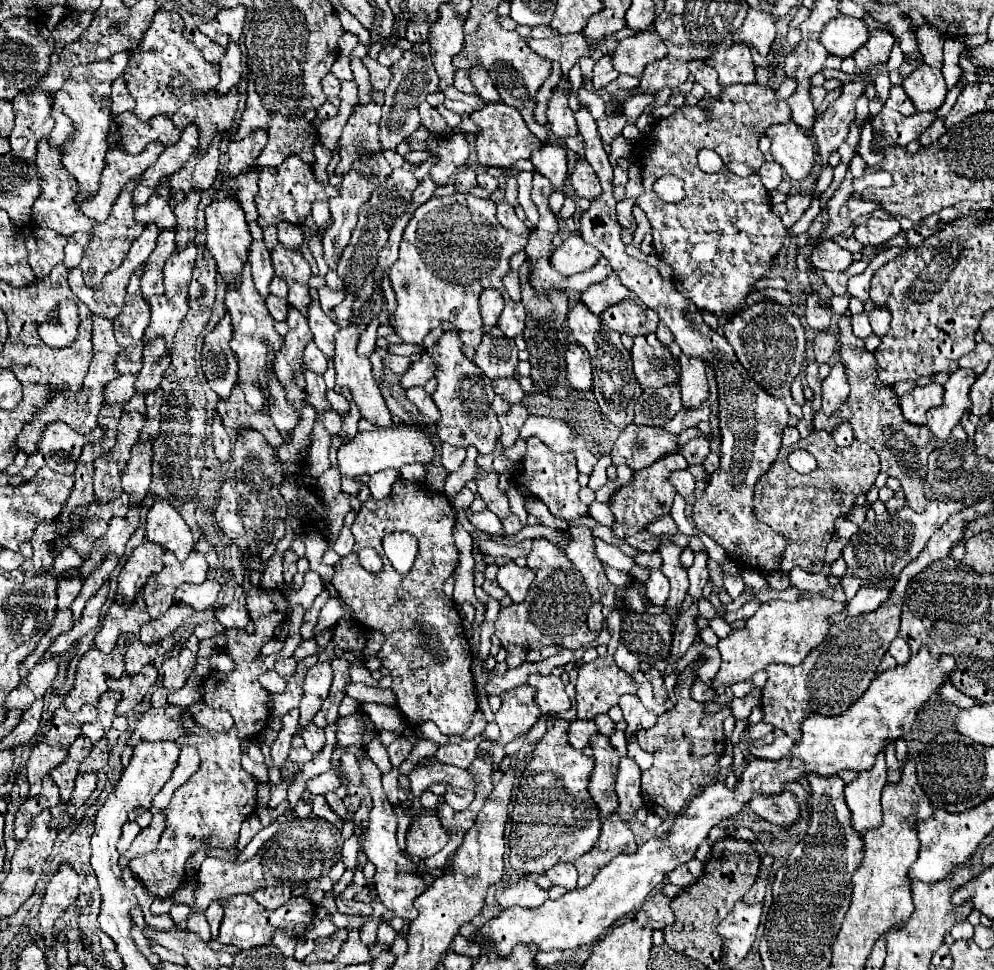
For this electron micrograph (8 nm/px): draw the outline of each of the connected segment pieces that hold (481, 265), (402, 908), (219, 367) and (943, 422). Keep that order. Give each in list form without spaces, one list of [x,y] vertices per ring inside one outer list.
[[[471,194],[429,198],[425,204],[421,204],[415,210],[411,222],[407,224],[407,228],[403,232],[401,246],[399,246],[399,258],[389,272],[391,286],[397,294],[395,322],[391,322],[391,326],[407,344],[421,344],[425,334],[429,330],[437,328],[441,322],[451,322],[459,330],[479,330],[483,326],[481,312],[479,312],[479,294],[485,288],[495,288],[501,292],[501,296],[505,300],[505,310],[497,322],[499,328],[509,338],[523,334],[523,328],[525,328],[523,304],[513,302],[505,294],[505,286],[501,282],[501,278],[509,272],[511,256],[515,252],[523,250],[523,244],[527,244],[527,238],[511,236],[507,230],[501,228],[501,224],[495,218],[495,202],[493,200],[475,198]]]
[[[361,752],[357,756],[357,764],[361,770],[361,778],[363,778],[363,786],[369,788],[371,796],[373,796],[373,808],[369,814],[369,826],[367,826],[367,842],[365,842],[365,854],[369,858],[369,862],[375,864],[377,872],[375,872],[375,888],[377,888],[377,896],[381,898],[381,902],[385,904],[385,908],[389,912],[393,912],[395,916],[401,916],[405,922],[409,922],[409,916],[417,916],[417,910],[413,908],[413,900],[422,894],[427,886],[425,886],[425,878],[421,876],[421,870],[415,862],[407,860],[405,856],[401,856],[401,850],[397,846],[397,818],[393,814],[393,808],[385,796],[385,790],[381,786],[381,770],[377,768],[377,764],[367,756],[367,752]]]
[[[229,312],[217,322],[217,326],[205,336],[203,344],[203,372],[209,386],[221,400],[229,398],[237,376],[237,360],[229,348],[231,340],[231,316]]]
[[[963,368],[949,374],[949,382],[945,384],[943,404],[927,412],[927,428],[933,432],[937,440],[947,440],[953,428],[961,422],[963,414],[969,412],[971,408],[969,390],[975,378],[977,378],[975,372]]]

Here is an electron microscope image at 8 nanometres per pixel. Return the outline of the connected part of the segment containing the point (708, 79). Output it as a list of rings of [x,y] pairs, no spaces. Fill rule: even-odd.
[[[703,58],[691,60],[691,62],[689,62],[689,72],[691,72],[691,74],[695,76],[695,80],[707,90],[709,96],[719,96],[719,92],[723,90],[723,88],[719,86],[719,82],[717,82],[715,70],[713,70],[709,64],[705,64]]]

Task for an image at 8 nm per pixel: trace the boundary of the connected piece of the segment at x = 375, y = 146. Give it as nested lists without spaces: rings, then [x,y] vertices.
[[[371,90],[369,104],[357,104],[353,114],[349,116],[341,138],[339,138],[339,164],[335,174],[345,176],[349,168],[361,160],[363,152],[381,152],[379,142],[379,120],[381,120],[381,106],[383,106],[383,92]]]

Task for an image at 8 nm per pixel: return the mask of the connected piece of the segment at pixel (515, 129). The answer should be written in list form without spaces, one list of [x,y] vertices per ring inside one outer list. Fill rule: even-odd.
[[[487,102],[483,108],[471,112],[469,118],[479,126],[479,132],[475,134],[475,152],[477,152],[479,164],[483,166],[511,168],[519,160],[529,158],[537,148],[543,146],[543,142],[527,128],[519,110],[503,102]]]

